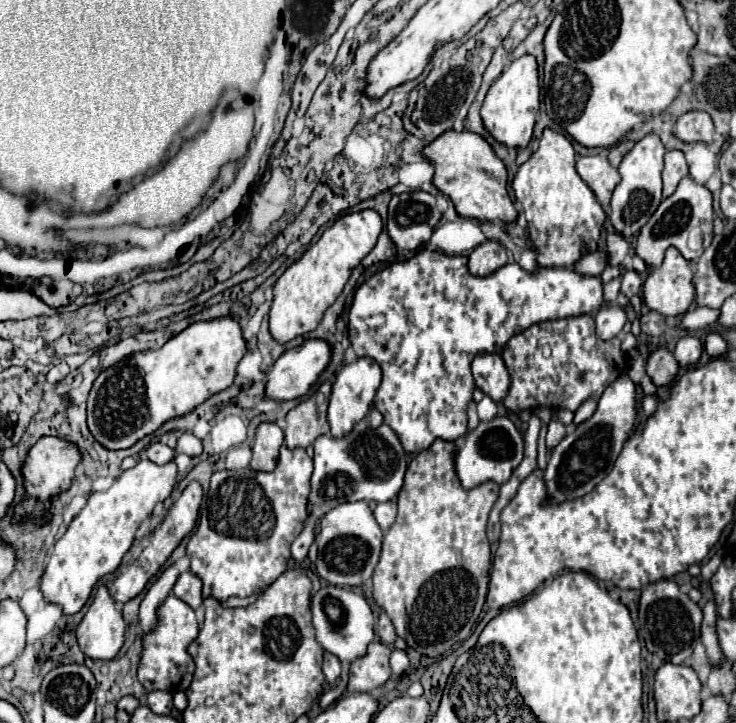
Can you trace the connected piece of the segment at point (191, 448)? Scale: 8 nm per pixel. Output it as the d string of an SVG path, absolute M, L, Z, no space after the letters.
M184 432L180 438L178 438L178 446L176 446L178 452L184 452L188 456L198 456L202 454L202 442L198 436L194 436L192 432Z

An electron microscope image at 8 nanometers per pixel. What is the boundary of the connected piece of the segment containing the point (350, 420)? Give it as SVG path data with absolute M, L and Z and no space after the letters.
M358 358L356 362L342 366L342 370L338 372L338 376L332 384L330 406L328 406L328 424L330 424L332 436L348 434L368 414L370 404L372 404L376 390L380 386L380 380L382 380L382 370L376 364L376 360Z

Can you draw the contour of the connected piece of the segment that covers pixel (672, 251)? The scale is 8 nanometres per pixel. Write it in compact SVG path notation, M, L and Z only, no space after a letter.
M674 246L666 250L666 258L660 264L660 268L654 268L648 278L644 280L642 288L644 304L650 310L660 312L662 316L682 316L696 300L696 286L694 286L694 264L686 260Z

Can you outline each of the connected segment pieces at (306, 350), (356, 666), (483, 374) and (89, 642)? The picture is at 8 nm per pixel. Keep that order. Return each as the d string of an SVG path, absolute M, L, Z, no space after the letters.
M306 340L302 346L286 350L268 370L268 382L266 382L266 398L276 400L276 402L284 402L284 400L294 400L304 396L314 382L318 380L318 376L322 374L322 370L326 368L326 364L330 362L330 346L324 340Z
M368 646L368 652L350 664L348 692L362 694L380 688L390 678L388 646Z
M478 354L472 360L472 374L476 386L492 400L500 402L506 396L510 388L510 376L500 354Z
M106 586L94 594L88 612L76 628L80 650L94 660L112 660L124 644L124 618Z

